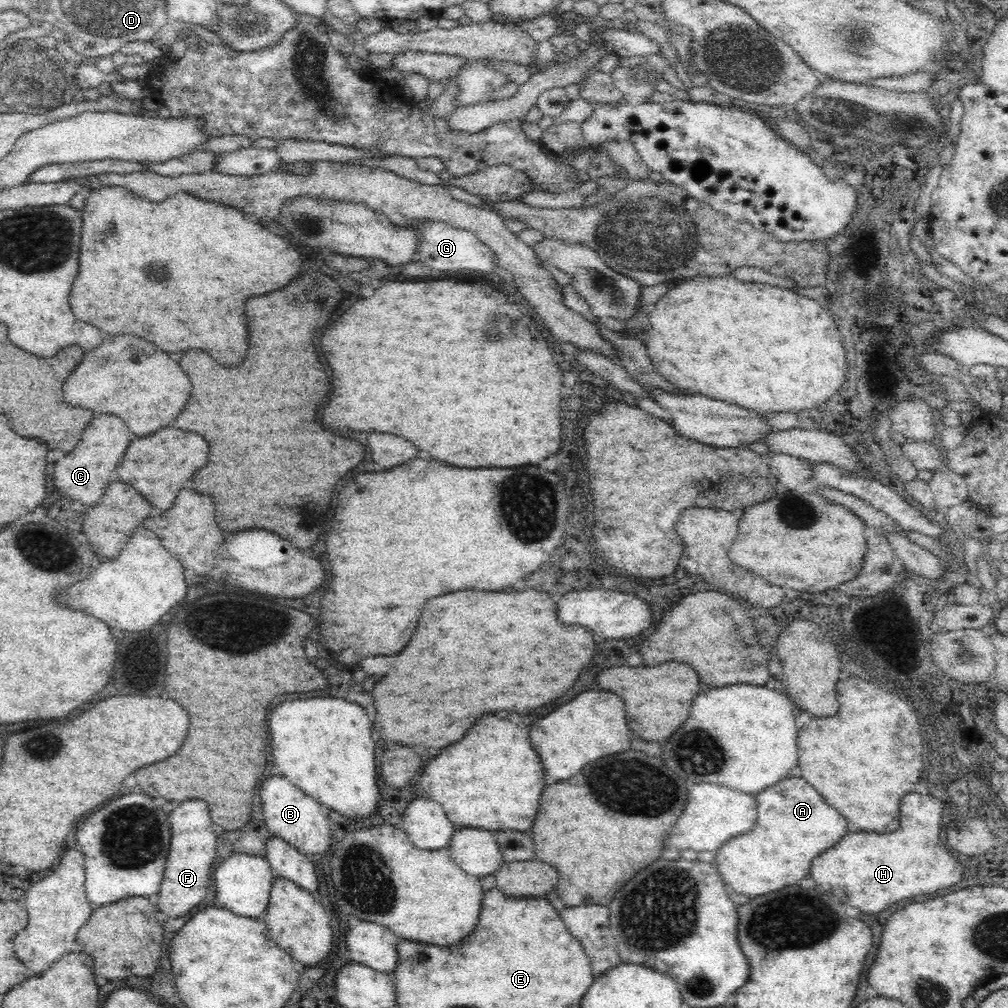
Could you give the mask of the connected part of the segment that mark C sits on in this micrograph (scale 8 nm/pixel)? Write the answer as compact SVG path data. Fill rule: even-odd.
M100 414L98 418L94 418L90 426L84 430L76 448L66 458L54 464L54 484L60 490L60 494L72 500L80 500L88 506L96 504L104 494L106 490L104 486L108 486L112 472L116 470L130 442L132 442L132 434L118 416Z

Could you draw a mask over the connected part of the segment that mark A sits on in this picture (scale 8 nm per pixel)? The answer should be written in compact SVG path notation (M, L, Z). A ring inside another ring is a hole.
M787 778L756 793L758 800L756 824L752 832L744 836L732 836L726 844L714 851L713 863L722 880L744 896L762 896L766 892L774 892L774 888L784 888L796 884L804 876L808 876L812 858L816 858L826 848L832 848L846 832L846 820L830 806L826 800L802 778Z

